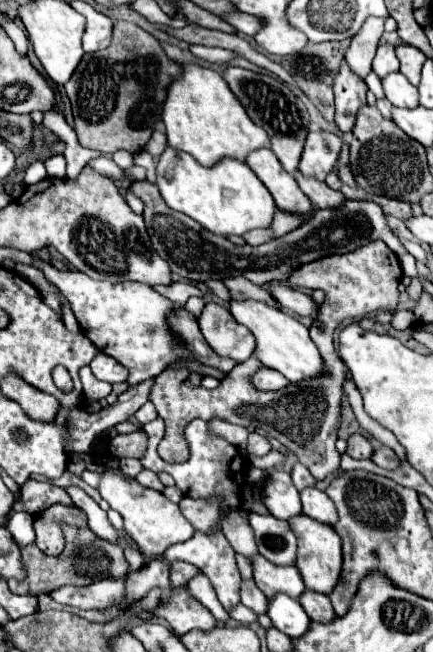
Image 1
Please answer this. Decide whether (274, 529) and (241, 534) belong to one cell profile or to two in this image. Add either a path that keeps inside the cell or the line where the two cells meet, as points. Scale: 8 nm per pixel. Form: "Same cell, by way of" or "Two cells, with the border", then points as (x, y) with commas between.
Two cells, with the border (250, 512), (249, 523), (251, 529), (254, 531), (255, 541), (259, 553)

